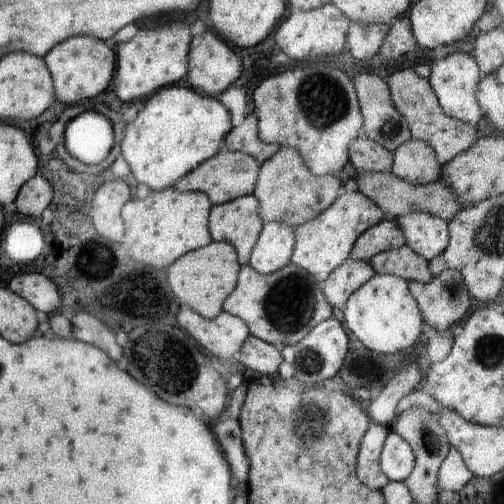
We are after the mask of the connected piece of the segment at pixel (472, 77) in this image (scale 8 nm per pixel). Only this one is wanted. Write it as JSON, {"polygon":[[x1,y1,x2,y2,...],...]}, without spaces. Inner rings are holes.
{"polygon":[[459,51,448,54,444,60,432,64,431,74,427,80,435,92,439,105,448,116,476,126,485,116,484,108,476,98,476,88,481,78,481,71,473,55]]}

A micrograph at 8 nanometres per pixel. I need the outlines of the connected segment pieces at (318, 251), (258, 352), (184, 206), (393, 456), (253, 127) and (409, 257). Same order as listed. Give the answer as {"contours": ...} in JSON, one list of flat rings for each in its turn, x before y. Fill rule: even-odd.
{"contours":[[[359,191,352,194,342,192,339,198,336,198,334,203,317,218,294,228,295,244,290,263,306,270,318,284,323,284,330,272,350,257,358,236,385,217,384,212]],[[249,335,239,352,239,362,246,369,265,375,265,379,277,378,278,366,283,362,283,359,281,352,272,344,267,344]],[[167,187,153,191,139,200,131,198,122,208,125,227,124,241,133,261,156,269,167,269,185,253,203,248,212,242,209,232,209,215,212,205,208,196,199,191,178,191]],[[390,430,386,439,379,457,379,468,390,481,404,481,414,469,414,454,394,431]],[[250,112,242,125,232,127,225,136,223,147,230,151,243,151,251,155,259,164,265,163,280,148,275,143,260,141,256,116]],[[408,245,398,249,378,252,368,261,378,275,395,275,404,281,430,283,433,275,429,270,429,262,414,253]]]}

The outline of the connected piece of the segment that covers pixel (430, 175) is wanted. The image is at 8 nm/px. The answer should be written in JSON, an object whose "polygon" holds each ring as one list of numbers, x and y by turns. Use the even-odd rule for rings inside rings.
{"polygon":[[408,140,393,151,393,168,391,172,412,185,426,185,439,181,440,164,434,150,423,141]]}

